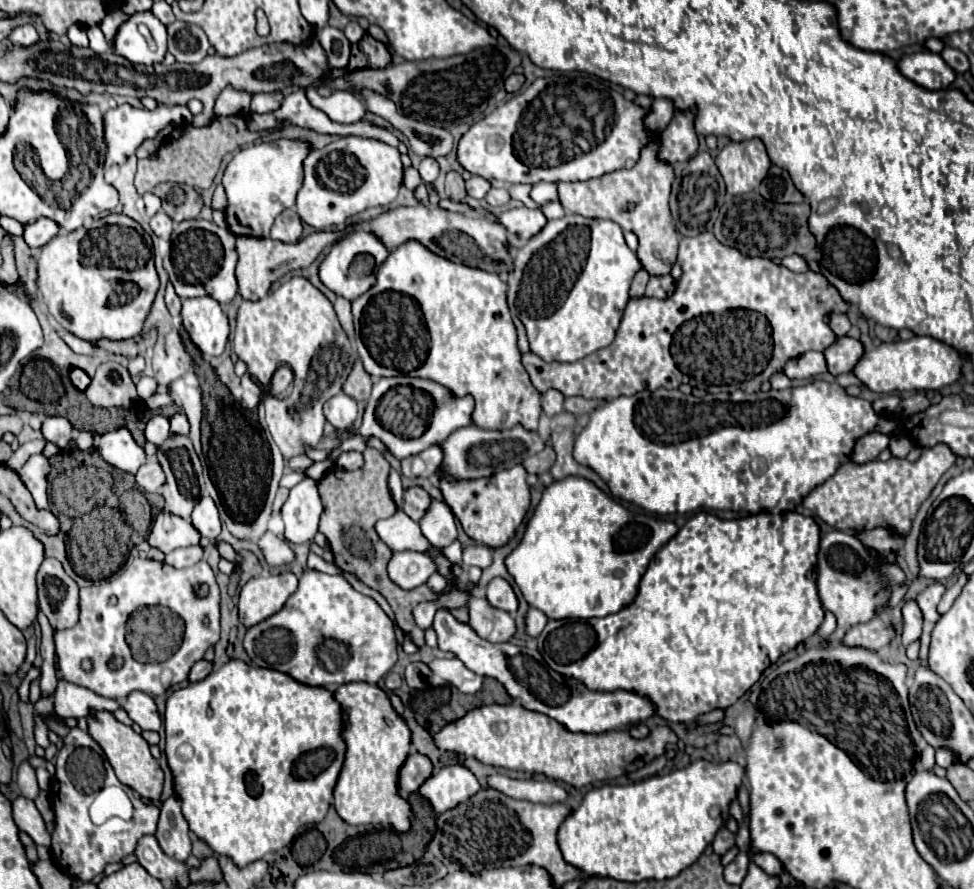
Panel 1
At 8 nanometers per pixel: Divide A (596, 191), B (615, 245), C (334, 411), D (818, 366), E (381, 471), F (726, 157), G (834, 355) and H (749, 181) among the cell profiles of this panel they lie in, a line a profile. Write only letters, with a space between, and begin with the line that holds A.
A
B
C
D
E
F H
G

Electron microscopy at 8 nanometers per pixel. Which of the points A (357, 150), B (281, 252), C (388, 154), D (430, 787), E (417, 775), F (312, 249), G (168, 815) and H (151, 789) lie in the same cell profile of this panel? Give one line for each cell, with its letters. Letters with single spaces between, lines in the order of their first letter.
A C
B F
D
E
G
H

